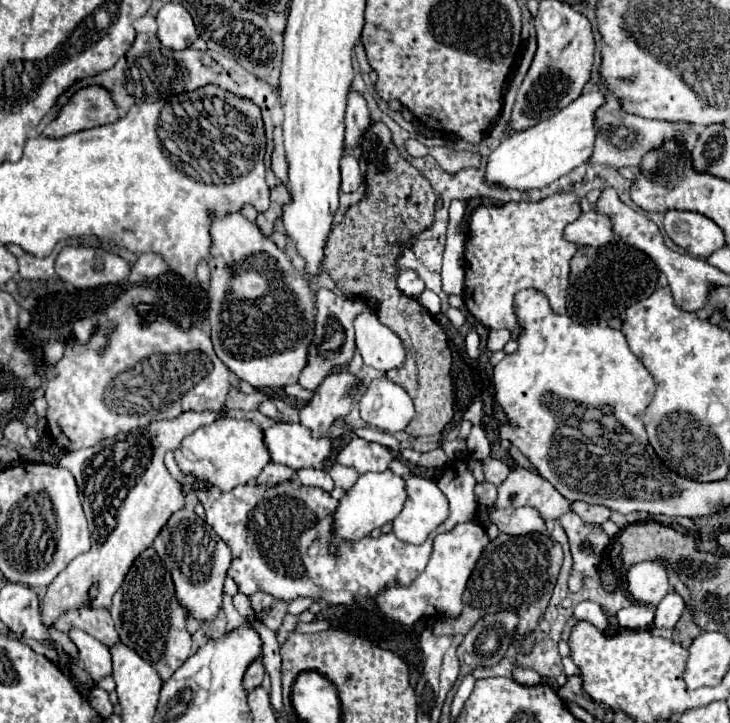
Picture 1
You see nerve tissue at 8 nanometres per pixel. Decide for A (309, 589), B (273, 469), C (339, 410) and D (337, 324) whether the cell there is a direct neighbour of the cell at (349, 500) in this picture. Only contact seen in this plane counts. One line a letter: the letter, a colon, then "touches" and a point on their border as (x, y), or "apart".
A: touches (338, 538)
B: apart
C: apart
D: apart

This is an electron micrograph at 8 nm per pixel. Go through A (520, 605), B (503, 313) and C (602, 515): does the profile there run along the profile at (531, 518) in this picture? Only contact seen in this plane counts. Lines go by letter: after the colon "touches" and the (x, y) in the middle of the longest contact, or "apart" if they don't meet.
A: touches (522, 534)
B: apart
C: apart

